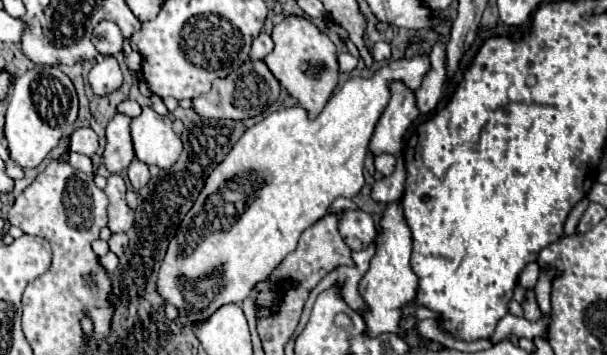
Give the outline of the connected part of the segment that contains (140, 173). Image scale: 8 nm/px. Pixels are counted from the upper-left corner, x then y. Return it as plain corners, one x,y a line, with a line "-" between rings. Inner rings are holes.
132,160
132,164
128,166
128,180
132,184
132,190
138,192
140,188
144,188
144,184
148,184
150,180
150,172
148,172
148,166
140,160

